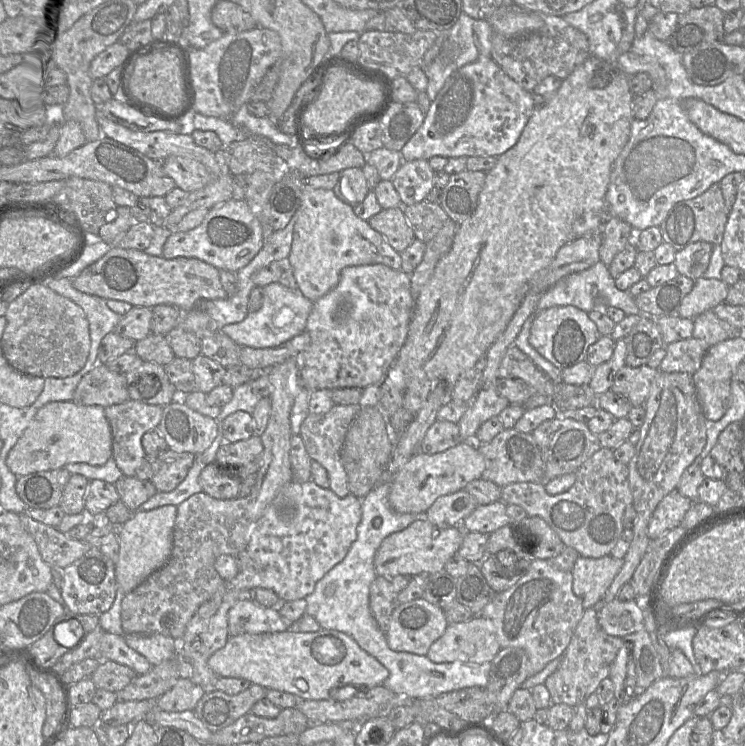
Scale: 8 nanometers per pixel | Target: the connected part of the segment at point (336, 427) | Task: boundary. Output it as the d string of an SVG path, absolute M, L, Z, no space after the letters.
M335 404L328 412L307 414L301 421L298 434L301 436L310 460L320 463L329 476L329 489L337 496L350 494L347 473L341 459L341 451L347 430L361 410L361 404Z

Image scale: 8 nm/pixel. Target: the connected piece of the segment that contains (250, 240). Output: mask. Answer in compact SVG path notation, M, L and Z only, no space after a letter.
M231 198L209 210L203 222L186 232L173 232L165 242L162 257L196 258L218 270L236 273L258 254L263 246L263 232L258 217L243 199Z

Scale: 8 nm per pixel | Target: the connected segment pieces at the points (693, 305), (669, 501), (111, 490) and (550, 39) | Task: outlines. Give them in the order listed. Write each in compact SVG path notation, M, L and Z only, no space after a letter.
M696 279L691 292L681 303L679 316L694 319L706 311L713 310L715 306L725 302L728 289L729 286L719 279Z
M677 489L667 494L657 505L650 519L647 535L654 540L682 524L692 501Z
M89 480L84 499L84 512L90 520L103 520L101 518L104 512L118 501L120 497L114 484L103 480Z
M541 15L545 25L535 32L522 37L508 38L494 32L491 35L491 58L504 70L504 72L525 90L533 94L537 85L548 76L560 79L567 78L591 54L587 36L577 28L568 24L561 16Z

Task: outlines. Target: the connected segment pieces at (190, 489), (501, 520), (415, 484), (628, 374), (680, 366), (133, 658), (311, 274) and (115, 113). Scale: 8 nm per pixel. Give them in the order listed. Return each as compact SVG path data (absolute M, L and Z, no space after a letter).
M201 454L196 455L186 478L173 491L157 491L156 494L144 502L138 510L153 510L166 505L178 506L190 496L202 492L202 488L199 484L199 476L205 466L206 464L201 461Z
M501 500L486 505L478 505L470 515L463 519L460 526L465 532L491 534L510 523L506 513L506 505Z
M461 441L456 446L435 454L419 451L392 477L390 507L399 513L425 513L438 497L462 490L469 482L481 478L484 468L484 458L475 441Z
M647 365L623 366L614 376L610 391L626 398L632 406L643 406L658 370Z
M694 337L667 344L666 355L658 370L694 374L699 370L708 348L704 341Z
M104 631L101 640L101 659L126 665L133 669L137 675L146 674L153 668L143 655L126 644L125 637L107 631Z
M303 185L301 203L294 221L293 240L287 260L298 289L312 302L338 284L345 267L384 264L401 270L400 253L368 221L356 216L352 206L341 201L332 190Z
M110 99L96 106L98 106L98 110L101 111L106 118L133 131L171 131L179 133L179 123L146 116L130 105L121 103L115 99Z

